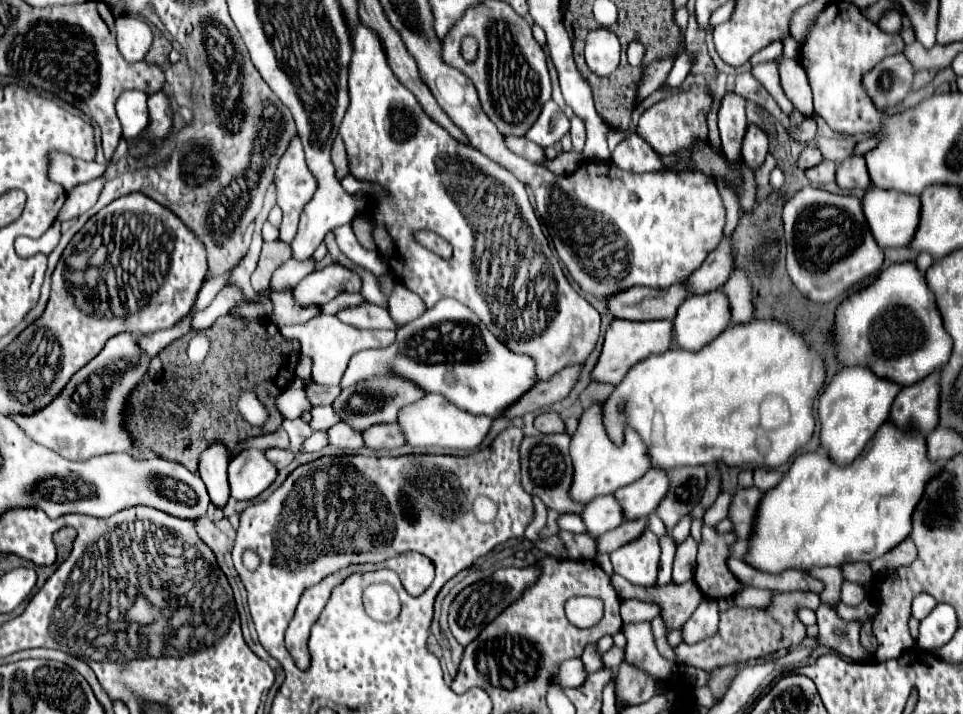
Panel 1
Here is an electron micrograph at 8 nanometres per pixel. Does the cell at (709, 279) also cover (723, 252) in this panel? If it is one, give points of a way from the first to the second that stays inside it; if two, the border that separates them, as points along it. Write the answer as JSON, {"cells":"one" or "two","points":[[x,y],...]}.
{"cells":"one","points":[[718,266]]}

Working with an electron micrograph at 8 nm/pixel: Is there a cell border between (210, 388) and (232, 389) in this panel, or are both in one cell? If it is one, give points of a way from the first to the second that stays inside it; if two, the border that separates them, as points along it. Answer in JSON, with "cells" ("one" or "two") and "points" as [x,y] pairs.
{"cells":"one","points":[[221,393]]}

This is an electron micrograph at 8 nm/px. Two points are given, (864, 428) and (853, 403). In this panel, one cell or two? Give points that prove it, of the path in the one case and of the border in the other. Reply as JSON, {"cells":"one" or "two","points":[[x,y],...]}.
{"cells":"one","points":[[859,415]]}

